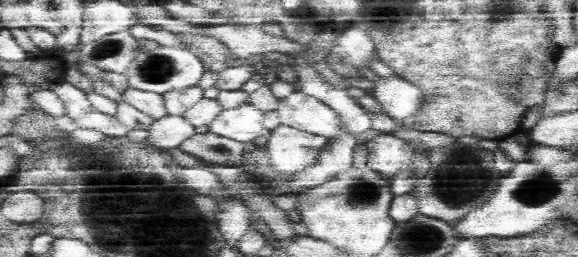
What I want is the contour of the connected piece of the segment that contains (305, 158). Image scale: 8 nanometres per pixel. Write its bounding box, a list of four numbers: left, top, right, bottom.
[267,126,331,176]

